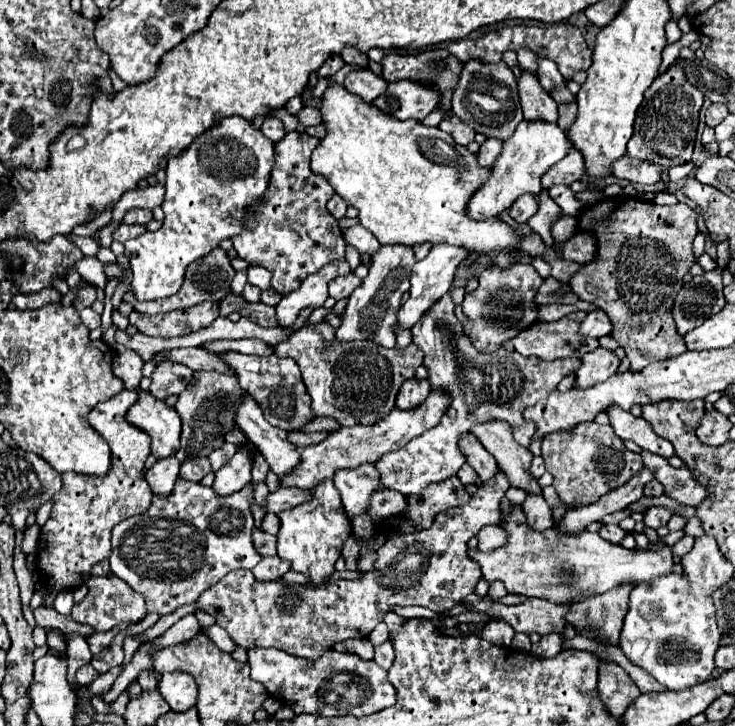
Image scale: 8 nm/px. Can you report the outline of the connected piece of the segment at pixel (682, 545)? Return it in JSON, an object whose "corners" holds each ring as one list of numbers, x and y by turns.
{"corners":[[684,535,684,537,682,537,678,543,674,543,672,553,674,553,674,555,678,555,678,557,682,557,682,555,686,555,686,553,692,549,692,545,694,545,694,537]]}

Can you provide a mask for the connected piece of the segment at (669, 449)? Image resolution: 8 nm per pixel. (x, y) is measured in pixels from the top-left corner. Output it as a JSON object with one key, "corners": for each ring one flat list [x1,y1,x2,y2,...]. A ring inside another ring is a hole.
{"corners":[[618,407,610,409,608,417,610,417,610,425,614,427,614,433,620,439,624,439,624,441,630,439,636,445,640,445,644,451,656,453,666,459,674,455,674,447,670,445,670,441,658,437,652,431,652,425,648,421,644,421,642,417,634,417,632,413,626,413,624,409,618,409]]}

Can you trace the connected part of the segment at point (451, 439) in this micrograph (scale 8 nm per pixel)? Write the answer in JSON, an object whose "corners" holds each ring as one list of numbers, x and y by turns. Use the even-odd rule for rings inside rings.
{"corners":[[450,295,440,297,430,307,430,311,420,317,420,321,412,327,412,335,414,343,424,353,424,365,430,373,430,385,436,389,446,389,452,395,452,405,446,409,434,429,422,433,420,437,414,437,398,451,384,453,376,461,376,469,384,487,394,489,402,495,420,493,428,483,438,483,454,477,466,463,466,457,462,457,458,449,458,439,476,423,504,419,512,423,514,439,522,439,522,445,528,447,534,425,524,421,522,411,526,409,526,405,544,401,550,391,554,391,556,385,568,375,568,371,576,371,580,365,580,359,544,361,540,357,522,357,520,353,506,349,498,349,492,355,478,353,462,335,462,323,454,315,454,303]]}

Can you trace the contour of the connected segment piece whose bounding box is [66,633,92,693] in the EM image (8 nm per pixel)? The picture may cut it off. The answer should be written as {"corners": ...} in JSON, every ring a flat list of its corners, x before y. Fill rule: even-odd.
{"corners":[[68,633,66,641,68,641,68,681,72,689,78,693,80,689,74,687,74,673,92,659,92,653,88,649,86,639,80,633]]}

